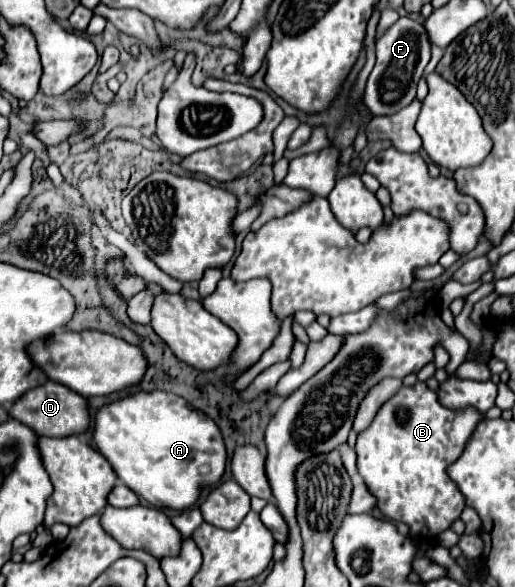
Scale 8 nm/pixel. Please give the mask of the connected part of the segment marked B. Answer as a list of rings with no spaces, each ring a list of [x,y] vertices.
[[[415,383],[413,387],[399,389],[399,393],[379,409],[373,423],[357,437],[355,445],[357,471],[363,477],[369,493],[377,499],[379,511],[389,519],[403,521],[405,525],[409,525],[411,537],[419,535],[423,539],[429,539],[447,531],[465,509],[465,497],[457,489],[457,485],[447,477],[447,467],[461,457],[467,441],[471,439],[481,419],[485,419],[485,415],[479,413],[475,407],[443,407],[437,401],[437,393],[431,391],[425,383]]]

